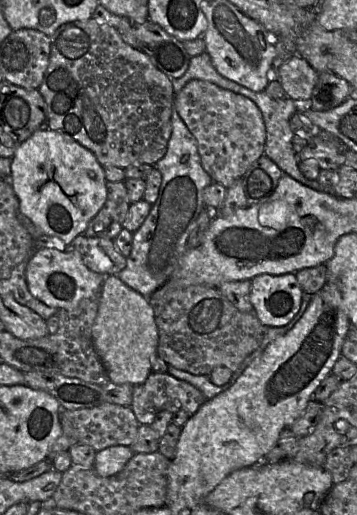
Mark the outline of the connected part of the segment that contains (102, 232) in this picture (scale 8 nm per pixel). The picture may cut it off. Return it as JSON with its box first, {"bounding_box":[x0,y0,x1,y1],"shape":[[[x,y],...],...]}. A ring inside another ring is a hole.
{"bounding_box":[83,181,130,240],"shape":[[[107,181],[107,198],[83,235],[113,240],[123,229],[130,202],[124,182]]]}

